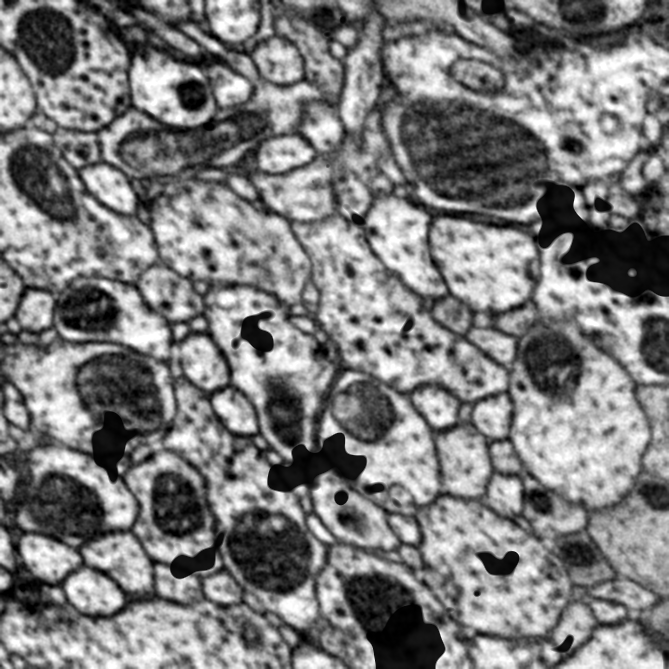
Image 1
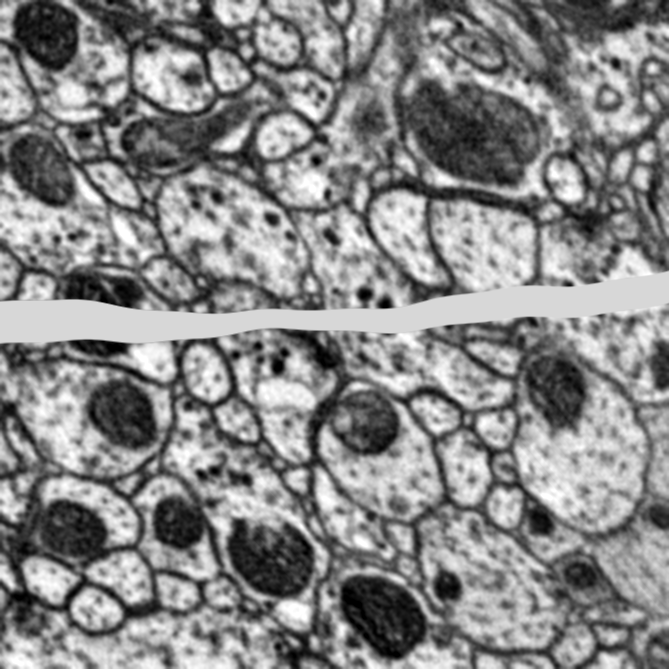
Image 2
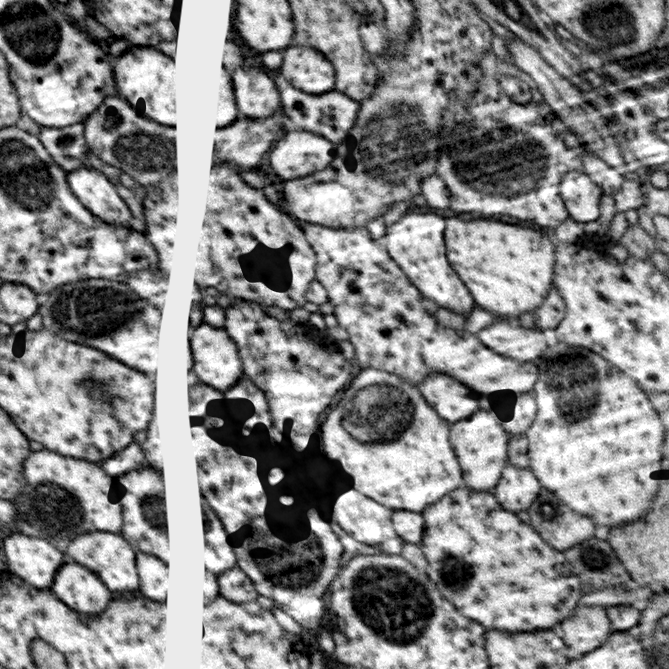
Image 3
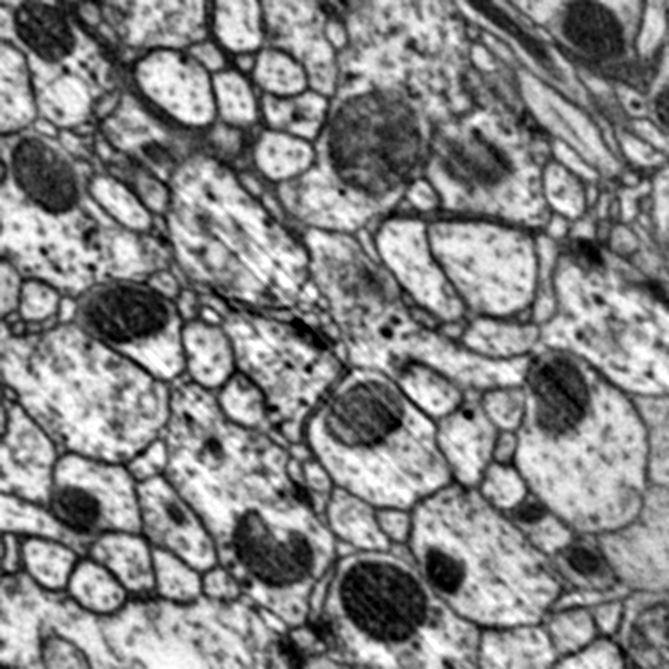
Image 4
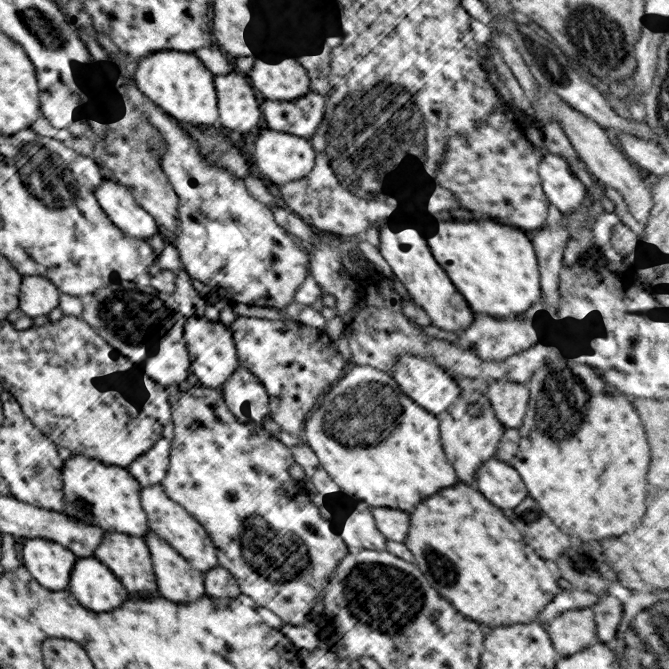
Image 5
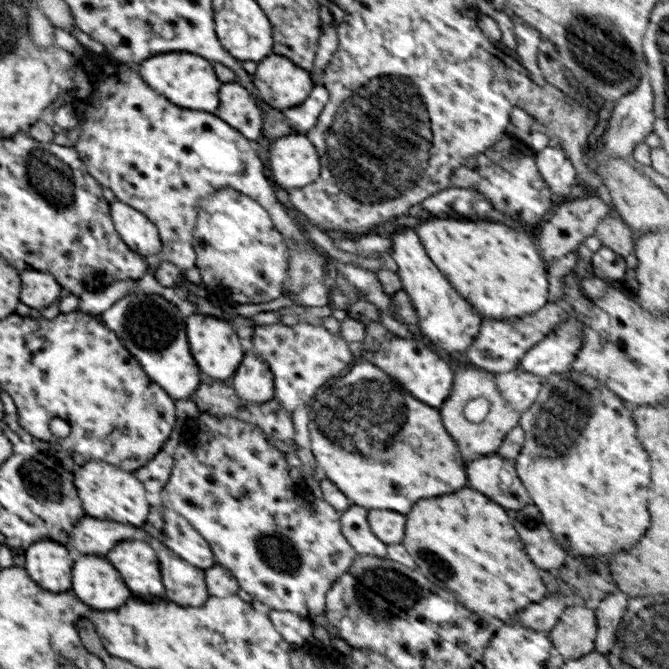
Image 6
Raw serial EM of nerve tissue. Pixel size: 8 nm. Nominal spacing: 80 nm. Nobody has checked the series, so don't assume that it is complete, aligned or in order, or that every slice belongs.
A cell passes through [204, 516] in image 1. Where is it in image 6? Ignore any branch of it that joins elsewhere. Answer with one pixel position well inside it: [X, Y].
[182, 538]

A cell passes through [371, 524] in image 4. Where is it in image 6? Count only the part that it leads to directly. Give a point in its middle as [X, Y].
[355, 527]

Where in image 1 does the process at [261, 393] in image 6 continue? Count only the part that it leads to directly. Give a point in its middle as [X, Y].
[235, 412]

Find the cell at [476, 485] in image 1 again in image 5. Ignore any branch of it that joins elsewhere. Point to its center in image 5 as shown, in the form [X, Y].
[469, 442]

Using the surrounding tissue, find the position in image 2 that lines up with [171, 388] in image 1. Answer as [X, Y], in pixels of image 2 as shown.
[172, 405]

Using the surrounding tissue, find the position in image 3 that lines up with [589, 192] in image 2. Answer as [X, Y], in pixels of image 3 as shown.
[604, 211]

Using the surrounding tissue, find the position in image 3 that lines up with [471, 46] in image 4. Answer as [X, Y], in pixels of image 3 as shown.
[497, 47]

